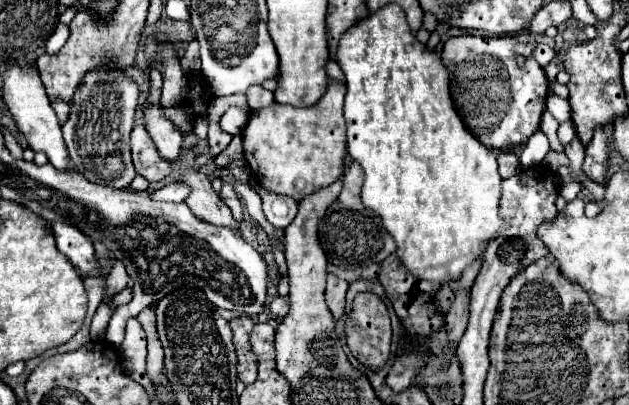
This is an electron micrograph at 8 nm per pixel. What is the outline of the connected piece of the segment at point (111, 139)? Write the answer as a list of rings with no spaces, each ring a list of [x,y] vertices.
[[[93,72],[83,78],[83,86],[75,92],[71,116],[63,126],[69,158],[77,172],[81,172],[89,182],[111,186],[111,188],[127,188],[131,180],[137,176],[131,162],[129,150],[129,134],[133,128],[133,116],[137,108],[137,84],[125,72]]]

